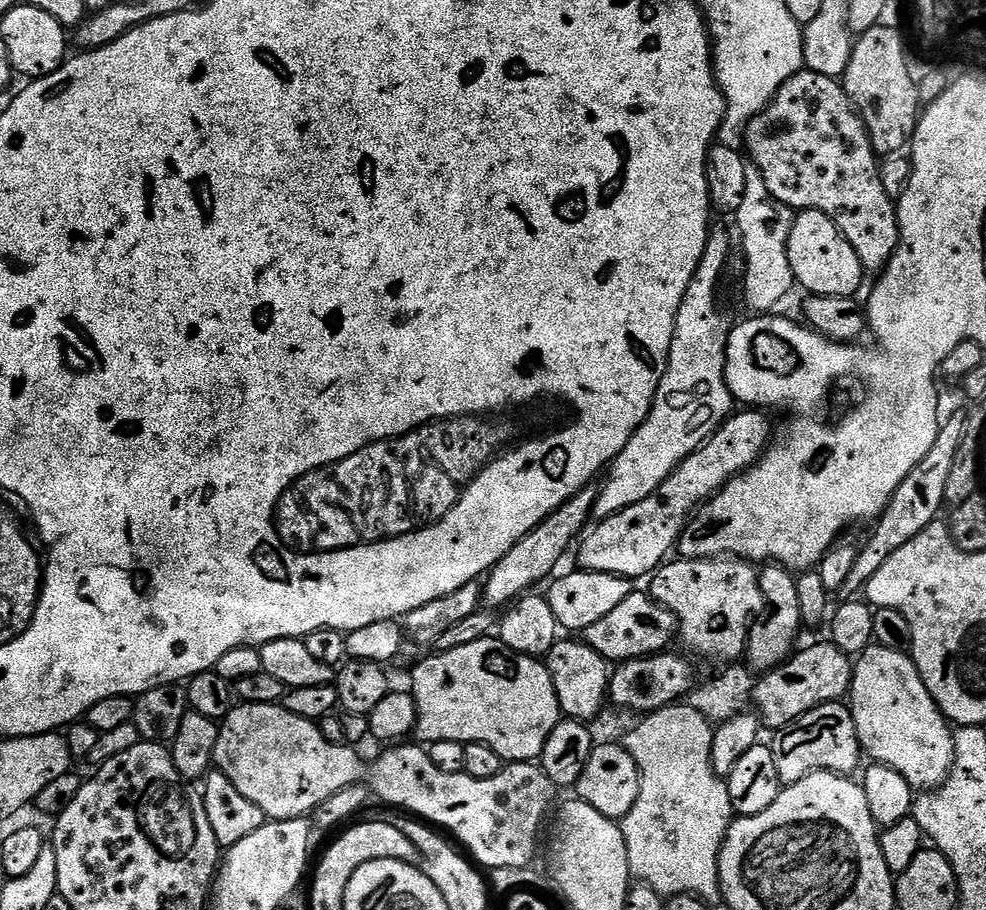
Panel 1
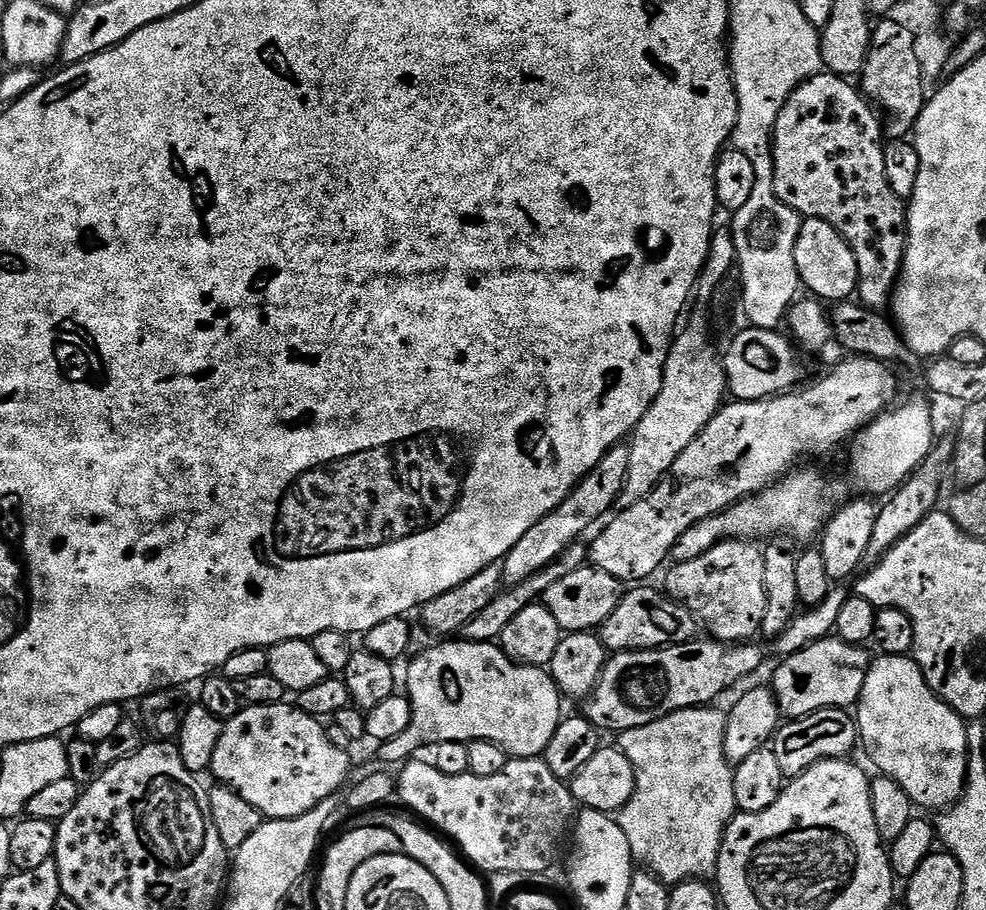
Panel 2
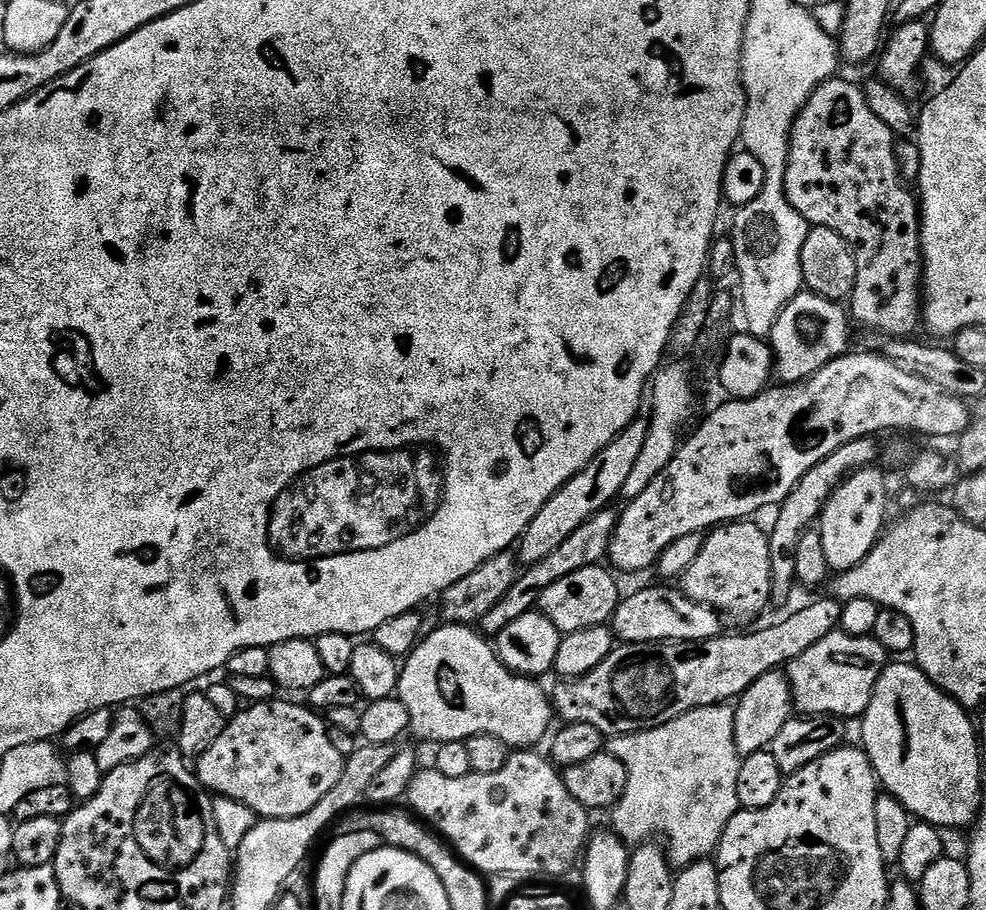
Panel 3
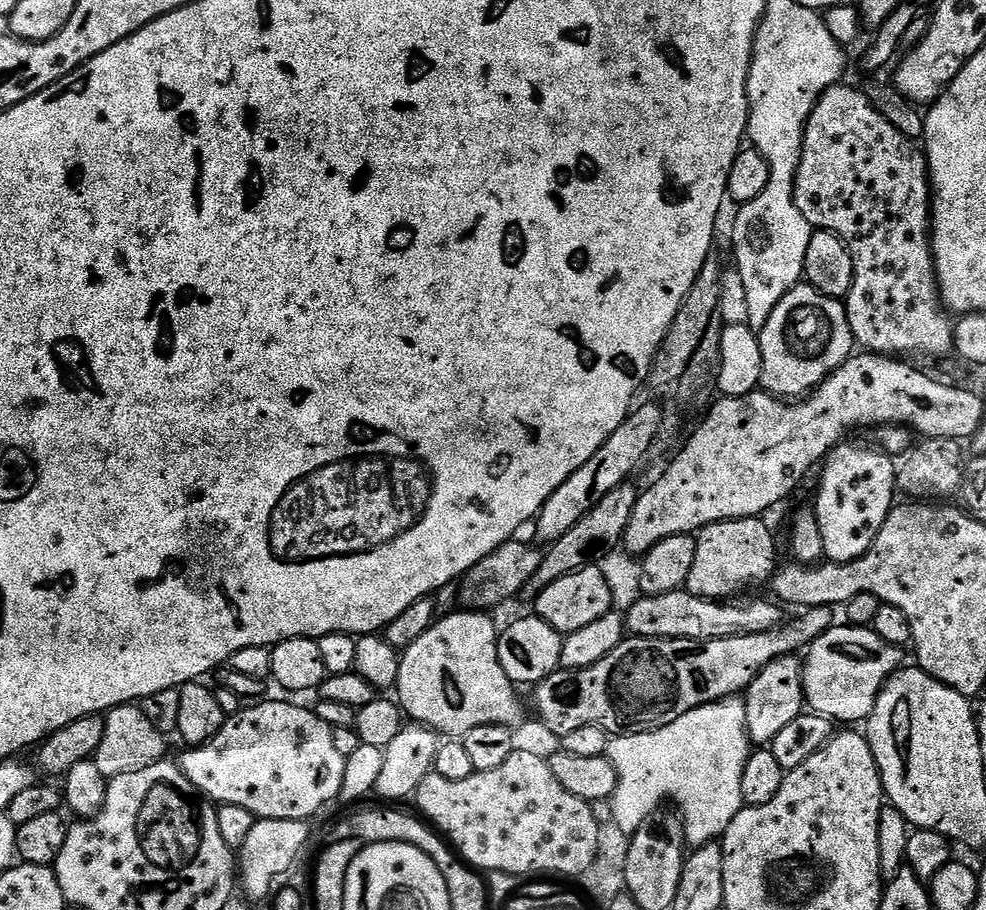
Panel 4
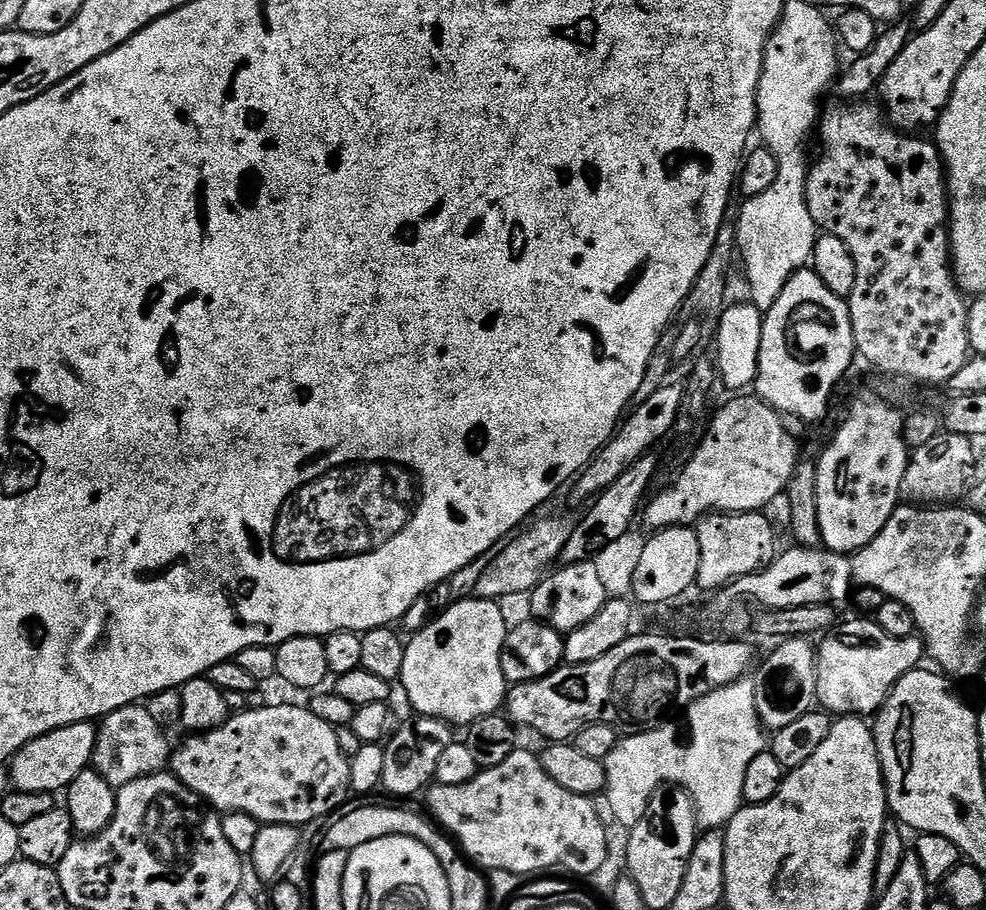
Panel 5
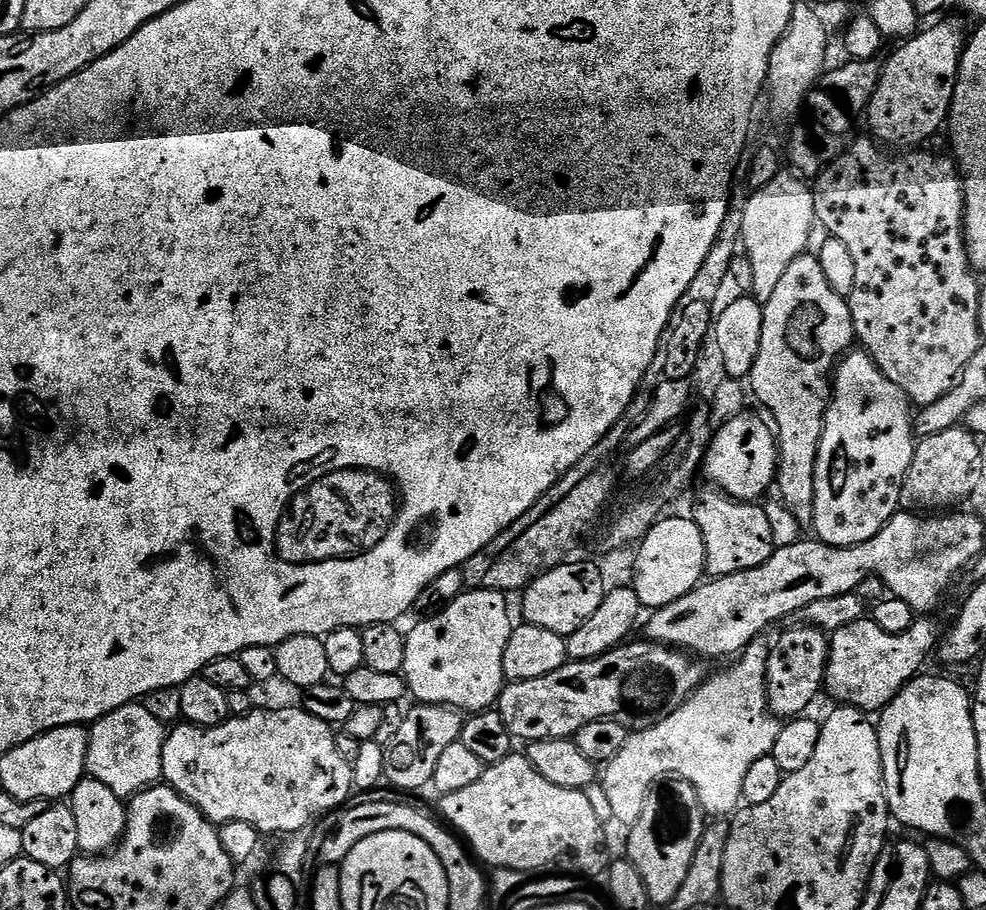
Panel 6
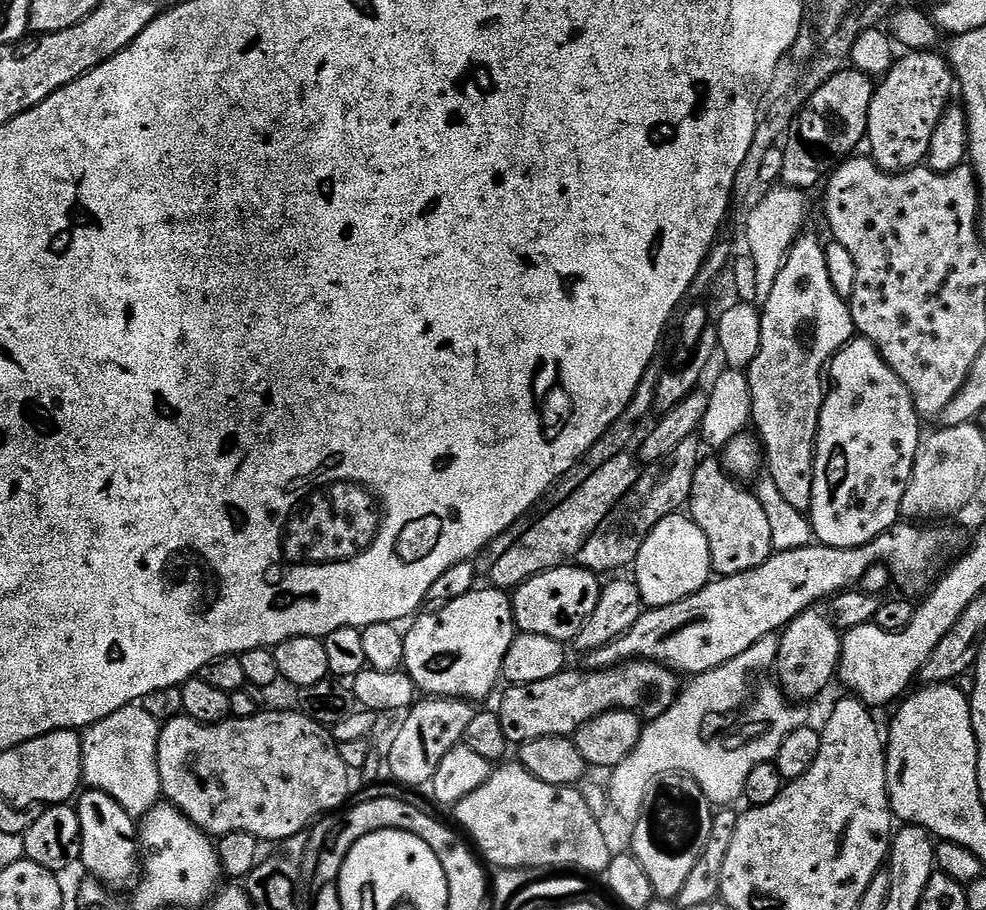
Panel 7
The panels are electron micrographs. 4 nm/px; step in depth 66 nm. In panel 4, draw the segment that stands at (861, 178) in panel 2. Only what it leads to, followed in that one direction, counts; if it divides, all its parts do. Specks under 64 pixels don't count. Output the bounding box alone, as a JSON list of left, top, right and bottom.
[794,86,954,360]

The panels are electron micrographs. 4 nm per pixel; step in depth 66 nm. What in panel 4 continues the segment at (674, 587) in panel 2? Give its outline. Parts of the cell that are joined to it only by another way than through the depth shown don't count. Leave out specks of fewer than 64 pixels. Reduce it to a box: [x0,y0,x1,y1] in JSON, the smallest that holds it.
[687,516,778,602]

